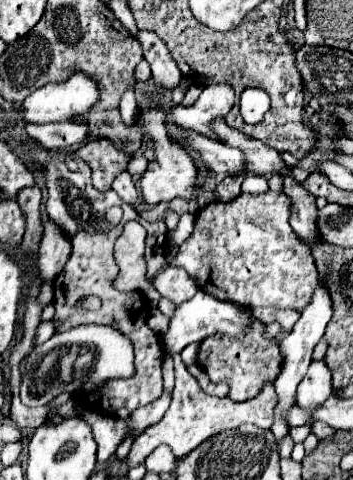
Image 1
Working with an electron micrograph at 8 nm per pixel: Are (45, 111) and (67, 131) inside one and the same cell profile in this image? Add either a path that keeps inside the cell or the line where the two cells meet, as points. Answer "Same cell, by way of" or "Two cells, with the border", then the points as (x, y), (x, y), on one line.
Two cells, with the border (22, 126), (29, 124), (45, 125), (48, 123), (57, 123), (64, 122), (67, 120), (73, 120)

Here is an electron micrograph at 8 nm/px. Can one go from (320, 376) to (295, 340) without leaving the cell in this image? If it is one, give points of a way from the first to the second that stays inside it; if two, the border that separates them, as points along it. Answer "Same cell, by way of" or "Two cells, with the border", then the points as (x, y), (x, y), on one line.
Two cells, with the border (296, 403), (296, 391), (299, 382), (301, 382), (303, 376), (307, 373), (307, 370), (309, 369), (309, 364), (312, 362), (312, 360)

